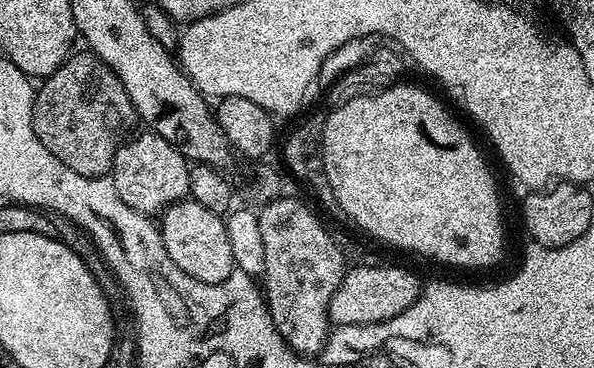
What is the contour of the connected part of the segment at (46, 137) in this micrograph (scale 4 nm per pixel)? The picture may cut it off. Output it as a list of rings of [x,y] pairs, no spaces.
[[[71,53],[62,63],[61,68],[37,87],[32,120],[36,136],[52,156],[62,161],[68,168],[72,168],[72,171],[83,174],[84,177],[101,178],[111,173],[116,152],[131,133],[130,125],[136,122],[136,115],[124,84],[114,75],[113,70],[97,54],[85,53]]]

